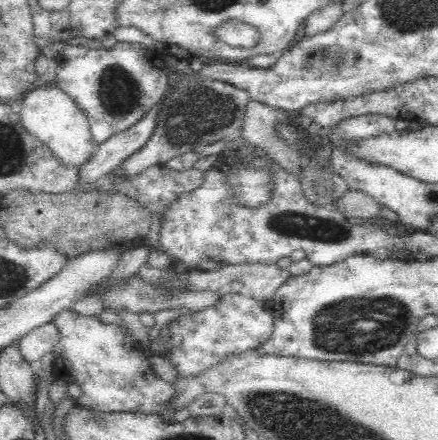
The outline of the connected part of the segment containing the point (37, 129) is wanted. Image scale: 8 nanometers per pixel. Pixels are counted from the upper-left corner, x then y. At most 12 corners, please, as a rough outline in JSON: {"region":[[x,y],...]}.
{"region":[[53,82],[21,95],[19,119],[63,161],[95,150],[77,102]]}

